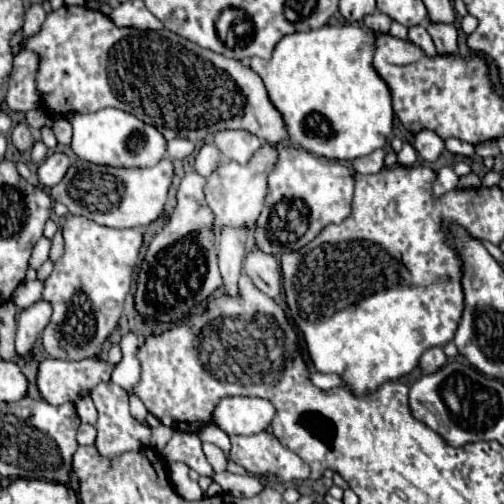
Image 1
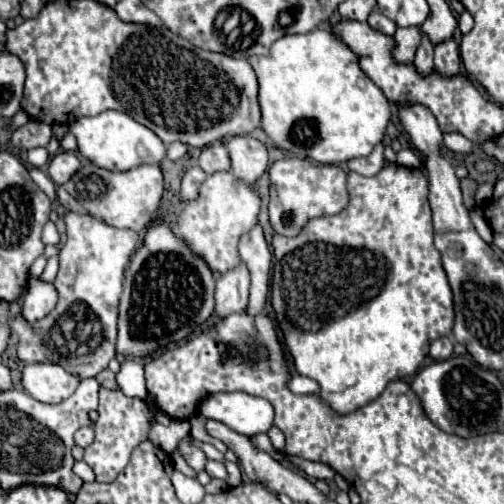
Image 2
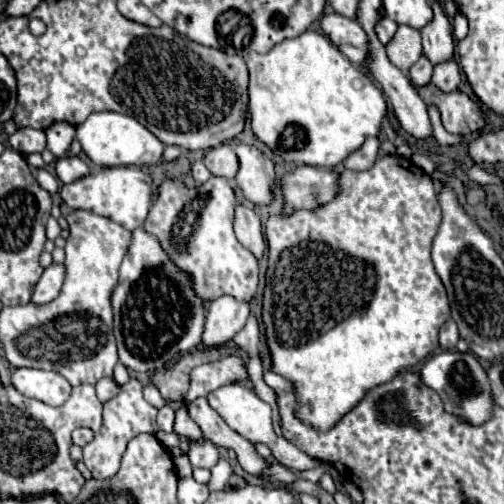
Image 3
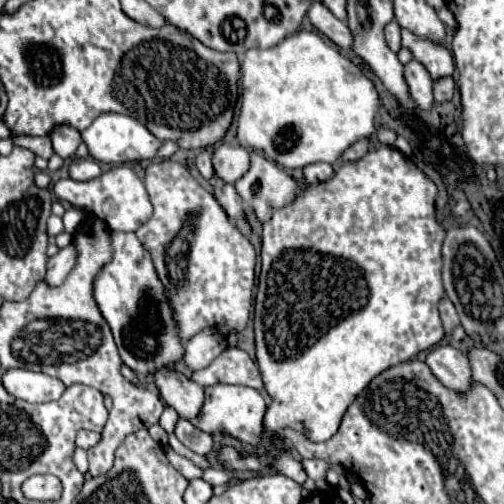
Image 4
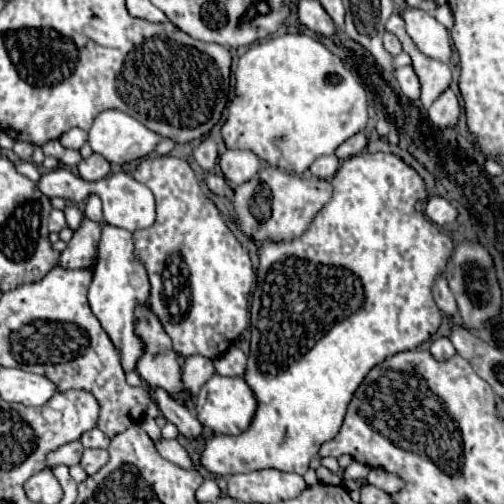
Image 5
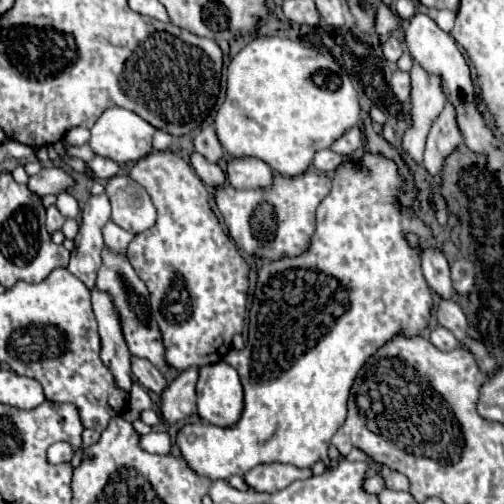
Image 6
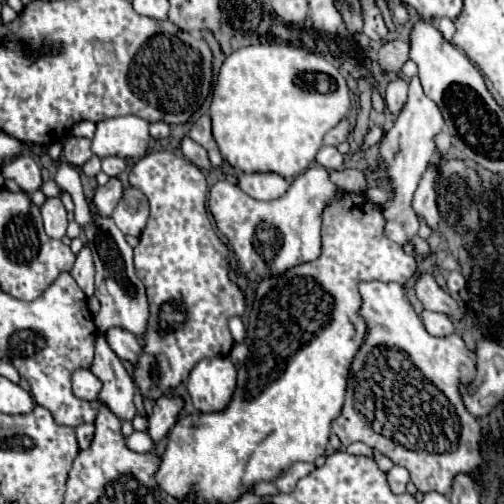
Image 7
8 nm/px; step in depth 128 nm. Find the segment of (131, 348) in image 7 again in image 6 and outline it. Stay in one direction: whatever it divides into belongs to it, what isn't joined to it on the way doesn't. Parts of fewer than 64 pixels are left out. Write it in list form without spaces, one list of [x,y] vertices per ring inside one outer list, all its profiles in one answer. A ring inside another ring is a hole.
[[[132,358],[132,372],[136,376],[136,380],[146,386],[148,390],[152,390],[158,398],[162,398],[162,392],[166,390],[166,378],[148,362],[142,358]]]

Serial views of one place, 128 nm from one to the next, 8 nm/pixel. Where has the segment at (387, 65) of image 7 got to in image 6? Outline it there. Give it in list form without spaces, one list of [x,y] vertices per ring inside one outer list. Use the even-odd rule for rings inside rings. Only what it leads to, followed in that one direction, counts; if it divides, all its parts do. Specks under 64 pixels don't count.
[[[388,38],[386,40],[386,44],[384,44],[384,56],[386,56],[386,60],[396,62],[402,56],[402,52],[404,52],[402,44],[396,38]]]

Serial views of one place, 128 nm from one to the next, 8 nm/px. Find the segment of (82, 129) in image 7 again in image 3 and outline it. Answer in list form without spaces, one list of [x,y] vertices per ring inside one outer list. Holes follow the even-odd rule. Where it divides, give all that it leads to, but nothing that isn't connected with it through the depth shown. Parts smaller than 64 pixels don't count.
[[[56,122],[46,130],[46,136],[48,136],[48,150],[56,158],[62,158],[76,136],[76,128],[68,122]]]

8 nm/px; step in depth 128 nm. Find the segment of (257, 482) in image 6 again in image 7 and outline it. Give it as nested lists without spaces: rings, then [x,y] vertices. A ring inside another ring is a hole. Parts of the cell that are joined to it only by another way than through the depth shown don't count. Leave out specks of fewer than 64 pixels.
[[[296,462],[296,464],[292,464],[288,470],[284,470],[272,484],[278,488],[278,492],[292,492],[294,486],[296,486],[296,482],[298,482],[302,476],[310,474],[312,470],[314,470],[314,464]]]

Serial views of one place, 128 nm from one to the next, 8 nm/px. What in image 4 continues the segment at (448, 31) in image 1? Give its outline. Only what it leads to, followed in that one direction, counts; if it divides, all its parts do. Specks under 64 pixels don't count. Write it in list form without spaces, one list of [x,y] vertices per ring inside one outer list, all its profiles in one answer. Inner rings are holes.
[[[444,76],[444,78],[436,80],[434,82],[434,100],[436,102],[448,102],[454,94],[454,88],[456,88],[456,84],[454,84],[452,76]]]

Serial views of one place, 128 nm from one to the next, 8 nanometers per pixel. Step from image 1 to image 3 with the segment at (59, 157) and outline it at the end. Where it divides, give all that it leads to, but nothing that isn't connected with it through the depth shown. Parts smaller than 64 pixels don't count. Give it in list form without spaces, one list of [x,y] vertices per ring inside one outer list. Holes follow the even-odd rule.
[[[62,156],[56,160],[56,174],[64,184],[74,182],[74,180],[86,176],[88,172],[90,170],[80,156]]]

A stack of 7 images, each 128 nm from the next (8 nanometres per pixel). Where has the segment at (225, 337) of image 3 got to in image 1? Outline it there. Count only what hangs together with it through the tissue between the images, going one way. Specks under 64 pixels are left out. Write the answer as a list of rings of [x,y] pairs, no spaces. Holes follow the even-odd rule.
[[[222,228],[218,240],[218,264],[224,278],[224,290],[230,296],[238,294],[238,276],[242,274],[244,246],[248,240],[246,228]]]

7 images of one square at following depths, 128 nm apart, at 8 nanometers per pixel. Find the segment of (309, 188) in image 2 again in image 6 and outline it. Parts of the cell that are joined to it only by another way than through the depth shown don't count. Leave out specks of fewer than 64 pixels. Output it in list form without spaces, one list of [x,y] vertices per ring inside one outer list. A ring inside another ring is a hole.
[[[320,150],[314,156],[314,168],[326,174],[332,174],[340,164],[344,162],[344,158],[332,150]]]

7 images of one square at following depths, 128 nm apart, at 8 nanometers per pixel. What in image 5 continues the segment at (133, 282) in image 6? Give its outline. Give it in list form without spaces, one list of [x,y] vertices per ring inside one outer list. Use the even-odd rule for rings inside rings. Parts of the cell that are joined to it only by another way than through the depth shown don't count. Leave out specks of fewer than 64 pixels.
[[[142,306],[136,310],[136,316],[140,318],[140,322],[136,324],[136,334],[144,340],[146,344],[146,352],[144,356],[140,358],[138,362],[138,368],[136,372],[150,384],[150,388],[164,388],[176,402],[180,404],[186,404],[192,396],[190,392],[184,388],[184,382],[182,382],[182,370],[180,370],[180,364],[178,364],[178,354],[174,352],[172,348],[172,340],[168,338],[168,334],[164,332],[160,320],[156,318],[156,314],[150,312],[150,308]]]

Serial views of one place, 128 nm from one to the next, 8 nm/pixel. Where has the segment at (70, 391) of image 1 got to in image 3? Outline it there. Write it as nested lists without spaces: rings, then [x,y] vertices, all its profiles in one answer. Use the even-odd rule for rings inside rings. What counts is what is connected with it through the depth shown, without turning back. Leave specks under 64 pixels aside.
[[[18,368],[12,374],[12,384],[18,392],[28,398],[40,400],[50,406],[60,406],[68,400],[72,386],[58,372],[34,370],[34,368]],[[102,378],[95,385],[95,389],[97,397],[102,403],[118,395],[121,391],[120,385],[114,379],[109,378]]]

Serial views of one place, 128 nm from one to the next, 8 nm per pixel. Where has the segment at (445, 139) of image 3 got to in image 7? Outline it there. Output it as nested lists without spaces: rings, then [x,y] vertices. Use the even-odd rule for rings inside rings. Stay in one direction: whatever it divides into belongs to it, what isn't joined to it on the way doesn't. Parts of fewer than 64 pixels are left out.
[[[396,78],[388,84],[386,90],[386,106],[392,114],[398,114],[400,108],[406,104],[406,96],[408,96],[408,82],[402,78]]]

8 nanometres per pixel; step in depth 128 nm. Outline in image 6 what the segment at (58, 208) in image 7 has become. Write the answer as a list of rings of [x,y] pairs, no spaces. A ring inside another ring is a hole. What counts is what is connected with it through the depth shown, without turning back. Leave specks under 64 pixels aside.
[[[50,206],[48,208],[48,220],[46,220],[46,228],[48,228],[48,232],[52,234],[52,232],[56,232],[56,230],[60,230],[62,228],[62,224],[64,224],[64,216],[58,212],[58,208],[56,206]]]

